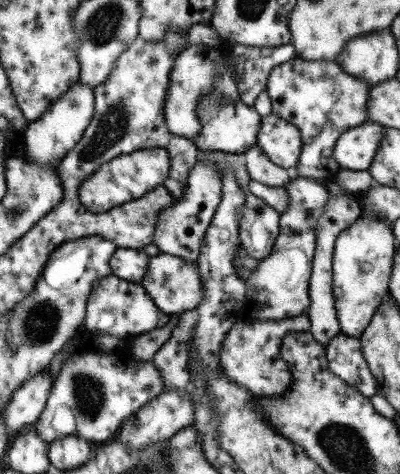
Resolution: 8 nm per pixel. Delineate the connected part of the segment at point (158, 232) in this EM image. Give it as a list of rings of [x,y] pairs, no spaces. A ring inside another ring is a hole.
[[[202,159],[196,162],[190,170],[189,183],[184,189],[184,197],[164,211],[158,213],[158,222],[155,224],[152,244],[156,244],[162,254],[175,255],[184,258],[186,262],[197,262],[200,246],[204,243],[206,230],[210,226],[216,208],[221,200],[222,177],[212,160]]]

